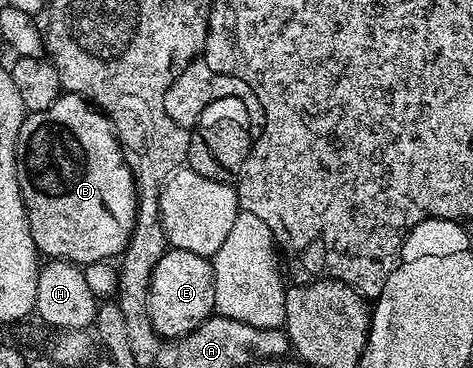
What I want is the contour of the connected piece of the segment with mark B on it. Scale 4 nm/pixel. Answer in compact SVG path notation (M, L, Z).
M62 94L54 102L54 106L41 112L27 113L16 139L16 173L18 174L18 190L22 194L22 202L26 206L26 218L30 222L30 234L36 243L36 251L40 253L41 257L70 260L74 264L85 266L100 261L111 261L111 256L116 258L123 253L128 239L132 237L132 227L136 224L136 198L138 195L136 178L126 159L125 149L114 131L111 119L101 109L93 106L82 96Z

